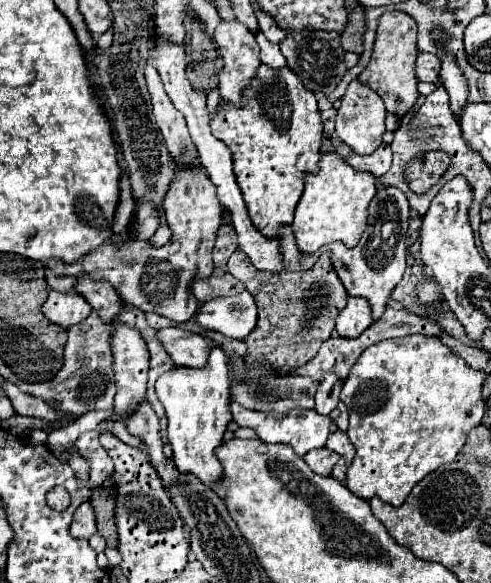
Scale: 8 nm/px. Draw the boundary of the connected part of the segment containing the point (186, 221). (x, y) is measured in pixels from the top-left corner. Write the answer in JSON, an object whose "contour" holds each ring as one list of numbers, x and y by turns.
{"contour":[[177,166,163,202,165,218,171,230,171,240,165,246,153,248,143,240,129,240,121,244,105,242,101,250,93,250,73,264,51,260,45,264,45,268,55,276,89,276,93,280,107,280,127,304,143,312,167,316,173,322,187,322,199,308,195,296,189,294,189,284,195,278,207,278,213,272,211,250,223,212,215,192,217,188,209,180,203,166]]}

